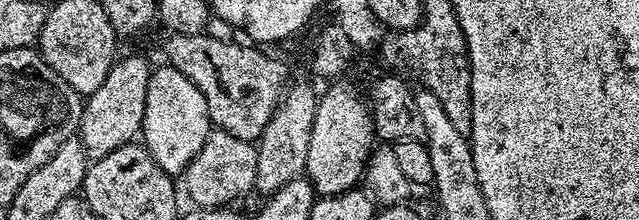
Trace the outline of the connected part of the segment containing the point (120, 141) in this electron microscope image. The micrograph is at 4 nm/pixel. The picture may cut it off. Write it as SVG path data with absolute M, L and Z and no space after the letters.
M140 56L117 59L113 64L106 82L94 90L94 94L84 100L84 113L80 119L78 138L84 147L89 161L118 150L118 146L133 143L141 135L148 101L148 77L150 67Z

